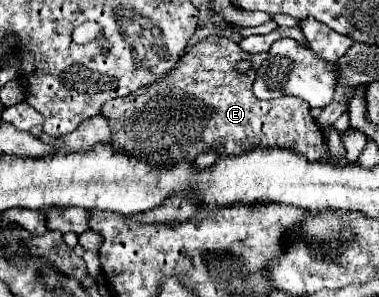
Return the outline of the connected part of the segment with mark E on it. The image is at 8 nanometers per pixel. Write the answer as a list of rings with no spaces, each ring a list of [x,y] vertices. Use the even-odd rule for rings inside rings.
[[[207,36],[197,42],[191,50],[187,50],[175,70],[167,74],[167,78],[159,78],[151,86],[143,86],[131,92],[127,98],[111,100],[103,106],[103,116],[111,120],[111,144],[115,150],[123,150],[127,154],[143,156],[151,164],[179,162],[179,158],[197,158],[201,152],[215,148],[219,154],[239,154],[257,146],[283,146],[303,154],[307,160],[329,160],[331,152],[325,142],[325,136],[311,116],[311,108],[297,96],[281,96],[273,100],[261,102],[253,94],[253,82],[257,74],[257,66],[261,66],[267,53],[247,54],[239,48],[237,42],[225,36]],[[249,58],[253,62],[253,70],[249,74],[237,74],[233,70],[235,62]]]

